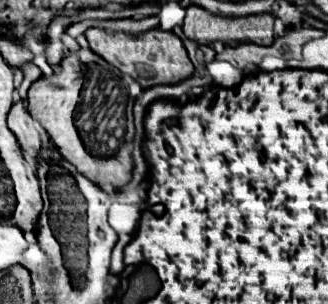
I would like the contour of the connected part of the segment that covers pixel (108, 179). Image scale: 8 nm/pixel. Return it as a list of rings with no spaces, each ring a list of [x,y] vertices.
[[[89,48],[67,52],[51,78],[39,78],[29,88],[27,108],[45,128],[63,160],[105,190],[123,190],[133,174],[133,100],[121,74]]]

